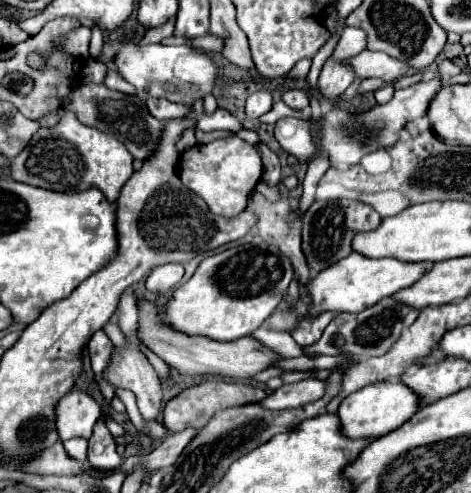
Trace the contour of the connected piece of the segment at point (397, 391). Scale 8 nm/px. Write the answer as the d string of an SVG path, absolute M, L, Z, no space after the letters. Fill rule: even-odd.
M380 381L348 395L338 409L338 415L342 419L344 435L356 439L356 437L382 437L400 427L402 423L406 423L418 409L420 409L420 395L416 395L404 383Z

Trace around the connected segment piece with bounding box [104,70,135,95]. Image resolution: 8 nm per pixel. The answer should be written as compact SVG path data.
M115 70L108 71L104 80L104 84L109 89L120 91L128 95L133 95L135 93L135 88L126 82Z

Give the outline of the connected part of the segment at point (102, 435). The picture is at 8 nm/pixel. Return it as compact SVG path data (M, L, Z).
M102 419L96 423L94 435L88 439L88 461L92 469L104 473L114 471L122 463L122 457L116 453L116 443Z

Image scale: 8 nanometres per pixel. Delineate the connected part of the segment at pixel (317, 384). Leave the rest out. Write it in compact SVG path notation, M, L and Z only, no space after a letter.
M306 379L300 383L292 385L282 385L280 389L272 391L266 399L260 401L262 407L268 407L270 411L280 411L280 409L294 409L300 405L314 403L322 399L326 391L326 383L318 379Z

